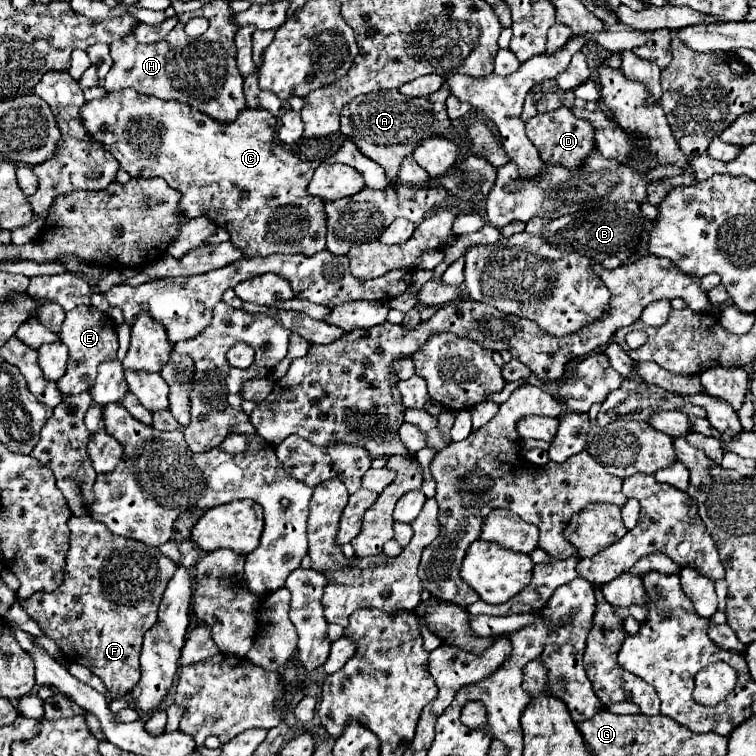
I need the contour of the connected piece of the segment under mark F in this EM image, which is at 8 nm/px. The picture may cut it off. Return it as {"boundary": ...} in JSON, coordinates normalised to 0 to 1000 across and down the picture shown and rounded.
{"boundary":[[[95,683],[90,688],[93,698],[93,728],[87,735],[85,754],[85,775],[66,786],[45,786],[34,796],[26,796],[29,804],[50,823],[50,828],[66,841],[82,860],[93,876],[114,881],[124,894],[135,899],[135,905],[151,918],[164,921],[175,913],[185,899],[185,857],[190,836],[206,825],[209,799],[214,786],[233,757],[233,746],[220,738],[209,725],[190,722],[190,717],[180,717],[175,712],[159,712],[146,706],[146,701],[127,690],[119,683]]]}

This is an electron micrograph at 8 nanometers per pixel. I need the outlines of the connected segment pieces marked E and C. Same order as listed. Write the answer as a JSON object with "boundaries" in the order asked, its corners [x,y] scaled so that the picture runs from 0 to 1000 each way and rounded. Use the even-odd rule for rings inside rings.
{"boundaries":[[[[101,405],[98,410],[87,413],[87,423],[77,444],[93,463],[87,495],[74,505],[77,516],[82,521],[106,521],[119,516],[127,505],[130,481],[140,476],[153,476],[153,466],[156,466],[153,429],[143,429],[143,418],[124,405]]],[[[164,116],[161,122],[146,122],[140,130],[111,138],[106,153],[116,177],[124,180],[124,185],[132,185],[135,193],[151,204],[161,225],[175,235],[217,235],[241,257],[238,278],[246,288],[278,288],[288,302],[296,302],[304,310],[304,320],[317,328],[323,339],[413,339],[431,328],[429,265],[413,262],[405,251],[415,225],[407,214],[373,193],[365,183],[365,153],[354,151],[354,146],[323,143],[310,161],[286,161],[249,138],[228,132],[217,135],[175,116]]]]}

